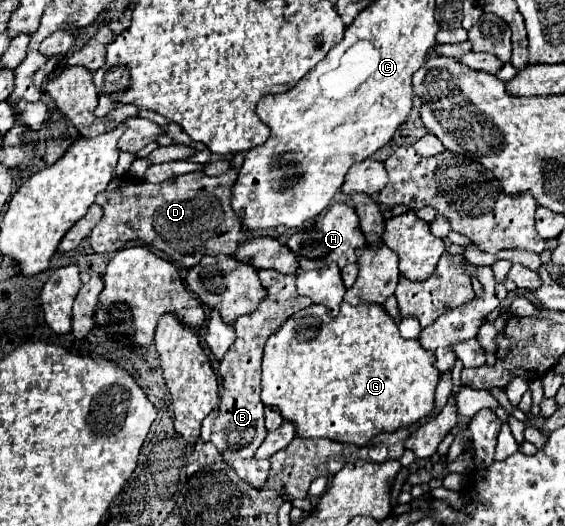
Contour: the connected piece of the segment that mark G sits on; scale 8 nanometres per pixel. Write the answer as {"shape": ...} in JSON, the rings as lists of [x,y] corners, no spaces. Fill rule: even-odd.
{"shape":[[[313,304],[295,316],[287,318],[265,344],[263,354],[263,404],[281,410],[283,418],[295,422],[301,438],[329,438],[367,446],[377,434],[395,432],[425,418],[433,410],[435,386],[439,370],[433,354],[417,340],[405,340],[399,334],[397,322],[379,304],[351,306],[341,304],[341,312],[331,318],[321,304]]]}

